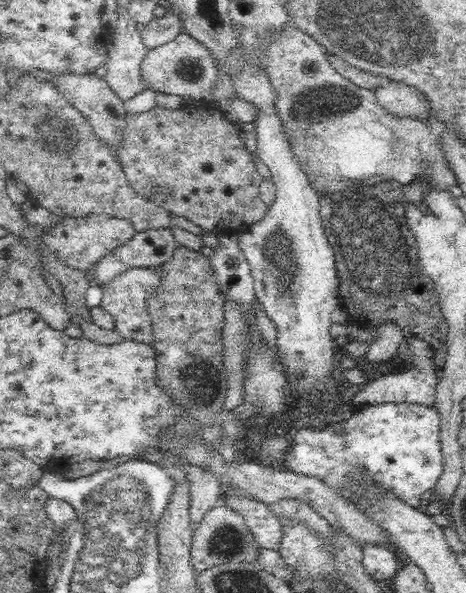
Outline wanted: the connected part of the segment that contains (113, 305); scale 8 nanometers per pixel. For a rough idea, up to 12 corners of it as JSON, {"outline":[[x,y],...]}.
{"outline":[[154,266],[123,271],[101,288],[101,306],[126,340],[150,344]]}

